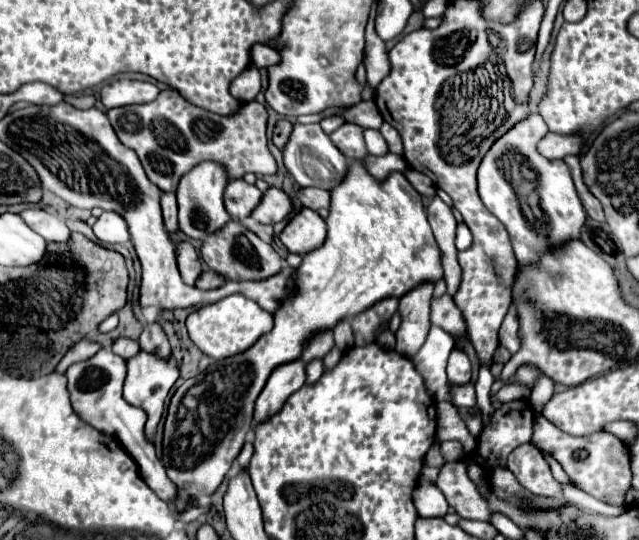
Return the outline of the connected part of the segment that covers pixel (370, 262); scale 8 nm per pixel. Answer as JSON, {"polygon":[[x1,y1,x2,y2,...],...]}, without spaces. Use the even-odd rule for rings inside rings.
{"polygon":[[361,161,353,163,347,171,347,179,339,187,335,187,335,191,331,191,331,209,329,209,329,217,325,219,327,239,319,249,307,253,303,257,303,263,295,269,293,273,295,291,291,293,287,307,279,307,275,311,273,329,261,335,259,341,247,351,213,363,197,377,187,379,173,393,167,409,165,429,163,429,163,457,161,457,167,477,177,487,173,511,185,511,189,507,187,499,207,497,215,493,215,489,221,485,235,457,243,449,247,431,251,429,251,421,253,421,255,399,259,397,267,377,275,367,299,359,303,347,309,343,313,335,327,329,335,329,339,321,351,319,387,297,401,299,405,293,413,291,421,283,437,283,439,279,443,279,441,251,431,233,421,195,413,189,413,185,405,179,403,173,395,173,387,177,383,183,371,179,371,175,365,173,367,169,363,167]]}

